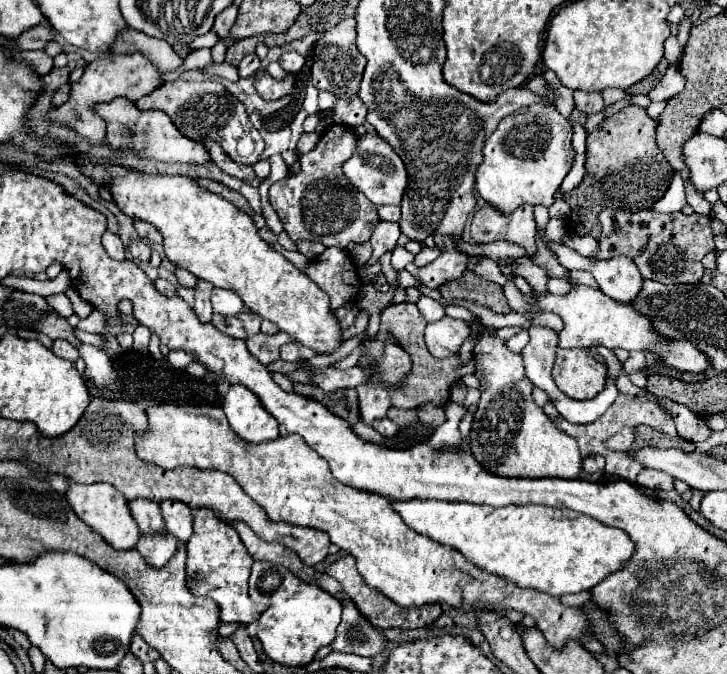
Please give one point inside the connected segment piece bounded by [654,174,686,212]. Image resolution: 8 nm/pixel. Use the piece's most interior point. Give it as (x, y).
(674, 199)

